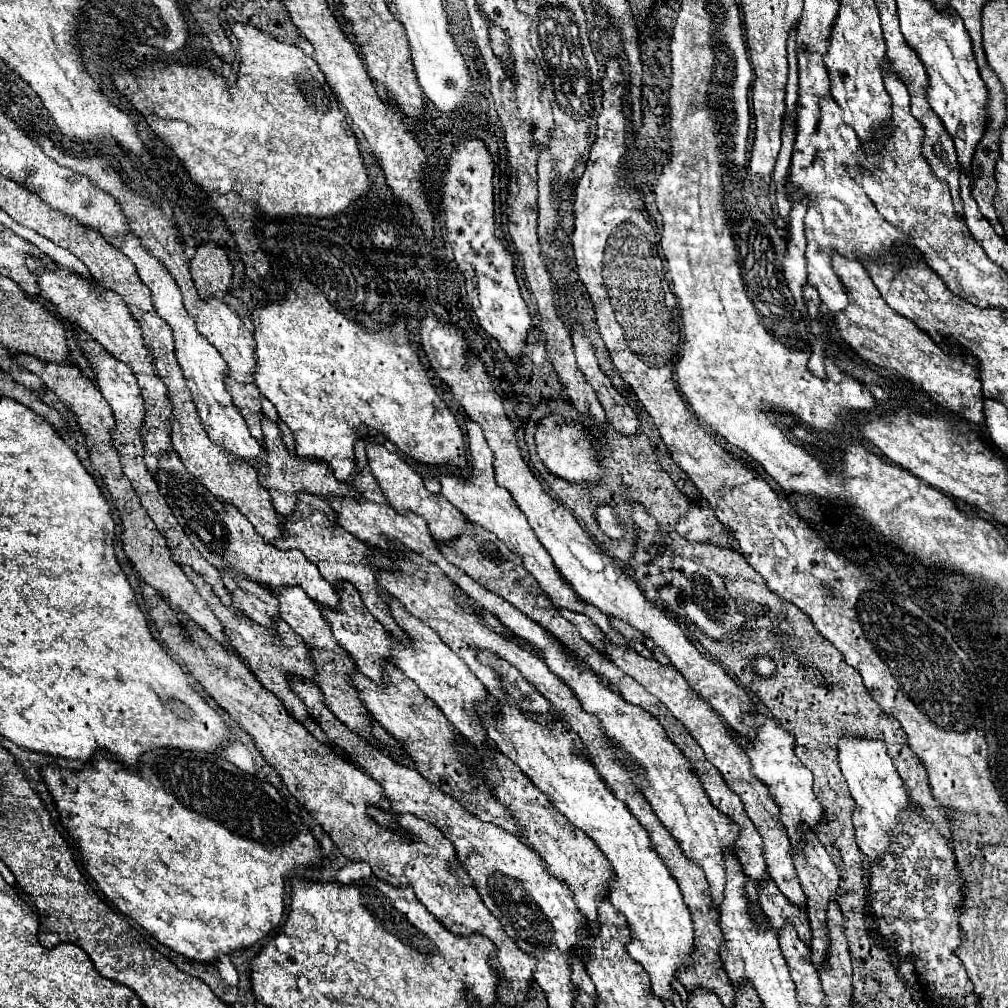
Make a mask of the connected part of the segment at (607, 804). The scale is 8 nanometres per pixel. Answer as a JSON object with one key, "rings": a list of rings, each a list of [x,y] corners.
{"rings":[[[482,652],[480,660],[500,674],[510,698],[516,700],[516,706],[498,702],[496,712],[502,718],[496,722],[486,716],[490,706],[486,706],[486,702],[478,702],[476,710],[478,714],[482,714],[482,722],[488,730],[490,740],[494,740],[498,750],[506,754],[514,764],[518,764],[518,768],[532,780],[532,784],[546,794],[552,806],[560,810],[572,826],[592,838],[594,844],[610,860],[616,872],[616,882],[610,886],[610,902],[614,904],[614,908],[618,908],[620,914],[624,914],[632,936],[626,952],[648,972],[652,994],[662,1002],[670,1002],[672,994],[676,992],[672,984],[674,980],[678,980],[680,968],[690,964],[694,950],[694,928],[690,910],[684,904],[674,876],[664,866],[656,850],[650,846],[646,830],[626,810],[626,806],[622,806],[622,802],[612,796],[606,784],[602,784],[604,780],[598,776],[590,760],[586,760],[588,754],[580,754],[580,738],[574,732],[568,732],[564,722],[542,726],[530,722],[526,714],[518,710],[518,706],[522,706],[530,712],[544,714],[548,710],[546,698],[542,698],[542,694],[536,692],[506,660],[500,660],[488,652]]]}

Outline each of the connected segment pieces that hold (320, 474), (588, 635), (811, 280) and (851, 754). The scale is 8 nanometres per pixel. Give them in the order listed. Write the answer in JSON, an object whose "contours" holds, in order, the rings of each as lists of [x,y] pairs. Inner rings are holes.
{"contours":[[[[262,416],[262,432],[264,432],[264,446],[266,446],[266,462],[262,462],[260,470],[258,470],[258,478],[262,482],[264,488],[268,488],[274,508],[278,510],[280,516],[290,516],[294,514],[294,506],[298,500],[300,492],[308,492],[308,494],[318,494],[324,498],[352,498],[358,496],[356,488],[352,484],[342,484],[334,478],[334,472],[330,470],[330,466],[326,466],[326,462],[318,462],[318,460],[306,460],[306,458],[294,458],[290,456],[286,444],[280,438],[280,430],[276,426],[276,422],[268,420]]],[[[560,610],[560,612],[566,620],[574,622],[574,626],[578,626],[578,632],[582,634],[582,638],[590,640],[598,650],[602,648],[602,630],[598,626],[594,626],[594,622],[590,622],[590,618],[576,614],[576,612],[570,612],[570,610]]],[[[820,90],[820,124],[812,136],[812,144],[816,148],[816,160],[810,162],[810,168],[802,168],[796,178],[790,178],[790,166],[788,178],[786,178],[786,192],[794,198],[806,194],[810,196],[808,214],[806,214],[806,258],[808,258],[808,284],[814,286],[820,292],[822,304],[826,304],[828,312],[838,314],[844,310],[850,302],[846,296],[846,288],[842,286],[842,280],[834,274],[832,268],[832,254],[842,254],[844,258],[862,262],[862,260],[884,260],[894,254],[896,248],[908,246],[916,256],[922,258],[922,254],[906,242],[906,236],[898,232],[896,226],[888,224],[882,214],[876,210],[876,206],[870,202],[870,198],[864,194],[862,186],[856,184],[850,168],[866,168],[872,170],[872,164],[866,160],[866,152],[862,150],[862,144],[854,130],[844,124],[840,106],[832,100],[830,90]]],[[[846,736],[838,742],[838,760],[840,770],[852,792],[852,798],[856,800],[854,810],[856,842],[868,860],[882,860],[890,848],[898,816],[908,814],[912,808],[906,786],[898,776],[882,740]]]]}

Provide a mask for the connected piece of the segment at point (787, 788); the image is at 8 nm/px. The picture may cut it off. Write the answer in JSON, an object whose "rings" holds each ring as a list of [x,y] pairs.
{"rings":[[[758,714],[756,718],[746,718],[746,724],[758,726],[756,744],[752,744],[744,736],[738,736],[742,748],[750,756],[752,772],[758,780],[762,780],[770,788],[770,794],[774,796],[776,804],[780,806],[780,812],[782,812],[780,820],[788,830],[788,838],[790,838],[792,846],[796,850],[802,850],[802,834],[798,828],[802,824],[806,824],[810,830],[814,830],[816,826],[824,824],[824,820],[826,820],[824,808],[820,806],[820,802],[812,790],[812,772],[794,754],[794,736],[790,736],[784,728],[780,728],[772,718]]]}

